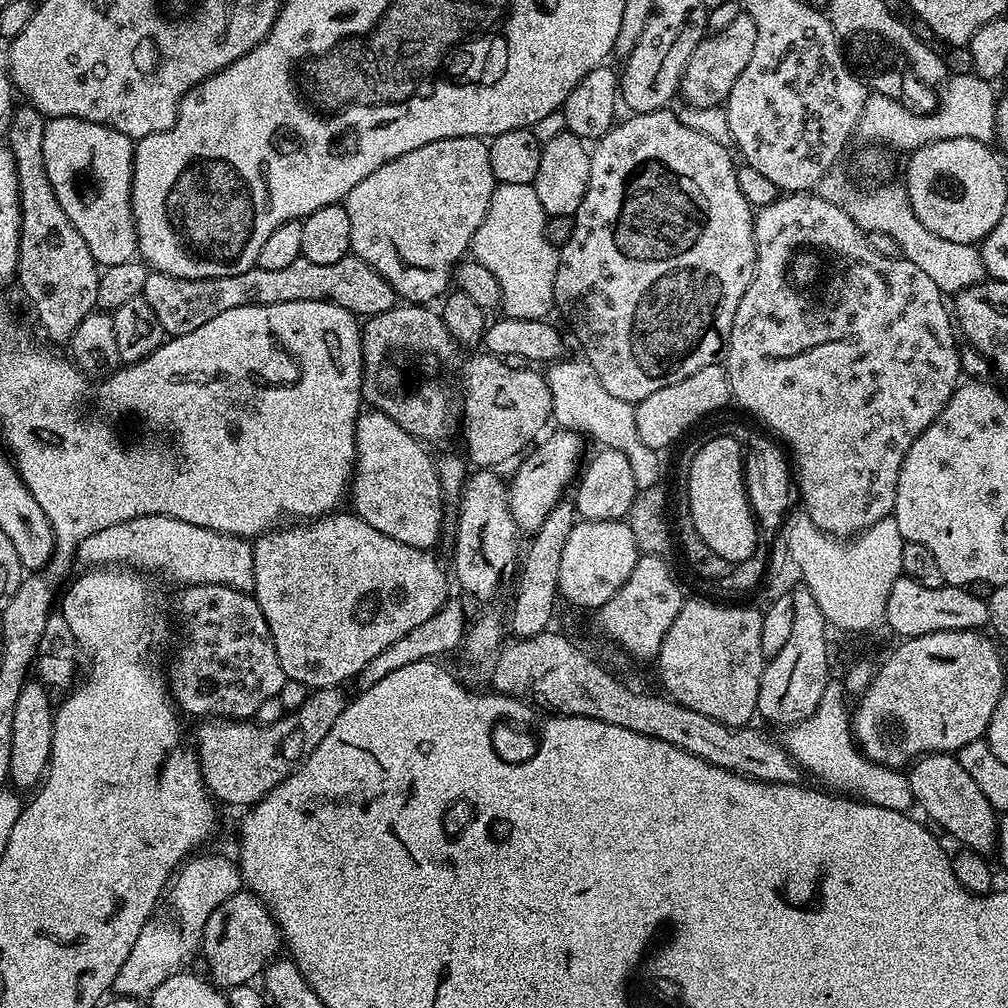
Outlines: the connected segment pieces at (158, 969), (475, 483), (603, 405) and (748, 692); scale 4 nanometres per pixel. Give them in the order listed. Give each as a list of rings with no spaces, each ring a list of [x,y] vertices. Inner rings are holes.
[[[194,856],[191,857],[178,871],[173,879],[170,895],[170,916],[164,918],[153,918],[146,926],[142,926],[142,934],[138,934],[134,946],[127,956],[126,962],[122,962],[118,970],[118,978],[114,978],[112,992],[116,996],[131,996],[133,998],[151,997],[152,991],[158,988],[167,978],[183,971],[194,956],[199,953],[203,943],[204,928],[206,920],[226,900],[234,893],[241,891],[243,880],[240,877],[240,869],[237,863],[222,856]]]
[[[492,470],[473,471],[458,497],[460,514],[456,518],[456,549],[452,552],[452,564],[456,567],[454,580],[476,600],[494,599],[508,575],[517,571],[522,556],[522,533],[510,514],[508,485],[496,474]]]
[[[582,358],[566,361],[555,361],[545,371],[545,380],[550,386],[551,392],[553,421],[558,422],[557,425],[561,429],[583,435],[591,434],[594,439],[599,441],[598,444],[601,447],[622,449],[633,464],[635,482],[639,489],[657,485],[660,480],[658,478],[660,476],[659,456],[661,455],[638,438],[635,405],[610,394],[606,390],[606,386],[602,385],[597,371],[590,366],[588,361]]]
[[[685,599],[674,626],[666,630],[660,652],[654,661],[660,667],[663,691],[684,708],[698,710],[714,722],[722,722],[731,728],[743,728],[751,716],[757,715],[758,686],[762,682],[766,657],[762,654],[762,613],[753,606],[727,608],[724,604],[711,604],[708,600]]]

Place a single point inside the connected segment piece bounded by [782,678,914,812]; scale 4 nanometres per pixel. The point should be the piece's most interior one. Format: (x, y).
(823, 745)

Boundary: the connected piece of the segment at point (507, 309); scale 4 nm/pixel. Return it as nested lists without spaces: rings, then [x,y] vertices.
[[[497,183],[486,210],[486,218],[482,218],[482,226],[478,226],[472,239],[471,255],[479,264],[486,266],[486,270],[490,270],[490,274],[494,274],[501,285],[516,284],[519,280],[526,279],[528,272],[532,272],[536,279],[525,288],[503,293],[503,315],[542,320],[549,315],[548,311],[553,311],[554,301],[548,279],[558,270],[560,254],[546,238],[545,219],[542,202],[538,202],[538,194],[533,185]]]

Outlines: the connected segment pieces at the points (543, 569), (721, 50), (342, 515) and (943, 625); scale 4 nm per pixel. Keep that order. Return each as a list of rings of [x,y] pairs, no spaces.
[[[568,500],[560,501],[554,510],[546,516],[546,520],[531,537],[532,544],[525,551],[518,577],[520,582],[516,590],[516,598],[512,606],[512,616],[508,618],[511,633],[519,639],[537,636],[549,629],[556,600],[559,601],[558,573],[562,562],[563,547],[570,536],[570,530],[576,523],[575,505]]]
[[[747,14],[734,18],[734,22],[726,26],[726,30],[705,35],[694,50],[694,54],[690,54],[690,62],[686,62],[682,96],[685,96],[696,108],[723,105],[728,99],[734,82],[738,82],[738,74],[746,70],[746,62],[750,62],[750,54],[754,54],[754,42],[758,42],[758,26],[754,24],[754,18]]]
[[[337,510],[335,512],[329,512],[327,516],[321,516],[315,520],[309,520],[307,522],[296,522],[291,526],[293,528],[284,528],[285,526],[277,527],[271,532],[266,532],[262,536],[255,537],[252,544],[252,553],[254,554],[254,584],[256,591],[254,593],[258,606],[262,610],[262,614],[266,618],[266,622],[270,626],[270,634],[274,638],[274,650],[278,650],[278,662],[282,662],[282,670],[285,677],[294,682],[302,682],[307,686],[309,690],[315,690],[318,688],[339,688],[347,685],[348,683],[355,681],[356,675],[361,672],[366,666],[366,662],[370,662],[376,657],[377,654],[382,654],[382,650],[386,650],[386,646],[390,646],[390,642],[398,642],[398,638],[406,638],[406,634],[410,634],[410,630],[414,630],[414,626],[422,626],[422,622],[426,622],[426,618],[434,618],[434,614],[438,614],[438,610],[442,610],[442,606],[448,603],[450,599],[450,593],[448,593],[448,580],[450,584],[450,576],[444,573],[444,568],[438,561],[432,557],[431,551],[423,548],[415,548],[414,546],[406,546],[402,542],[398,542],[394,538],[390,538],[386,534],[382,534],[382,530],[374,530],[374,526],[370,526],[370,522],[366,522],[361,516],[353,514],[351,511],[344,512],[345,510]]]
[[[901,574],[890,589],[890,598],[886,598],[884,624],[892,627],[900,638],[921,636],[931,632],[946,630],[980,630],[988,624],[988,601],[982,595],[975,596],[975,591],[964,586],[945,586],[931,588],[918,586],[908,576]]]

